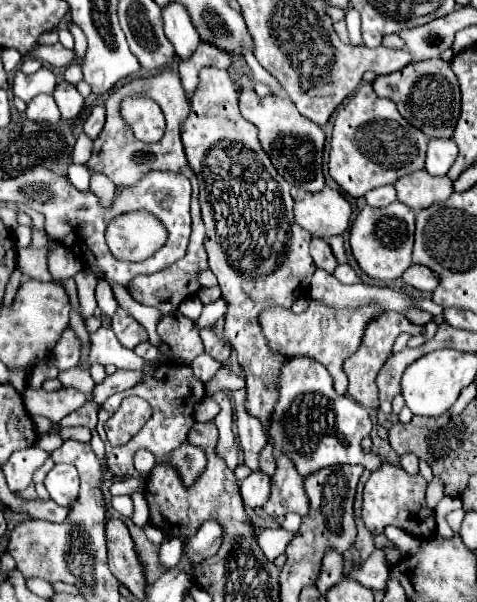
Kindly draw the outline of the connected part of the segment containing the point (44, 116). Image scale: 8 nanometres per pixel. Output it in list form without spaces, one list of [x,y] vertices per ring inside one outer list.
[[[39,94],[37,98],[33,98],[29,104],[27,104],[27,118],[33,120],[33,122],[59,122],[61,120],[61,114],[59,114],[59,108],[53,100],[53,96],[49,94]]]

